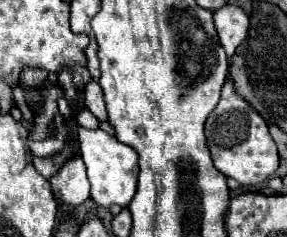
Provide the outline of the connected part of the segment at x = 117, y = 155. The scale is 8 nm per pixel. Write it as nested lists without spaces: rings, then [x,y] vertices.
[[[78,129],[78,141],[80,141],[80,155],[88,169],[88,179],[92,185],[92,201],[110,207],[118,203],[120,207],[126,207],[134,193],[136,193],[136,179],[138,179],[138,153],[128,147],[126,143],[120,143],[114,135],[108,135],[102,129]]]

